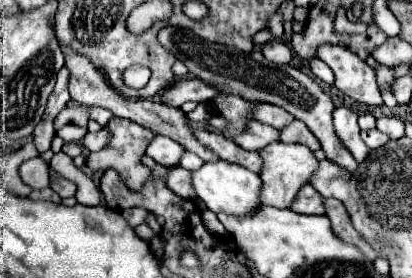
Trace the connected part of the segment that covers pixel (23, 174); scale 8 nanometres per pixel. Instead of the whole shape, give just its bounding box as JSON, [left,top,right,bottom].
[19,157,49,189]

